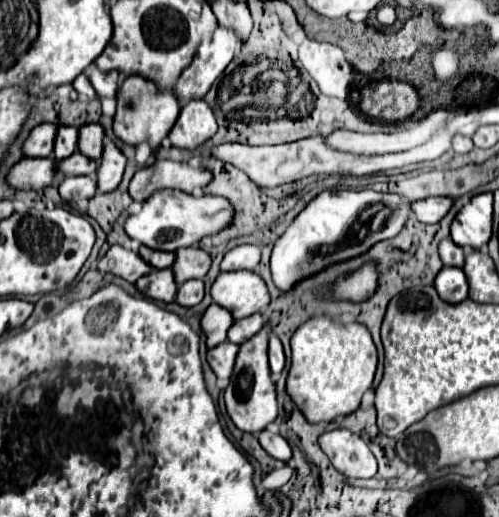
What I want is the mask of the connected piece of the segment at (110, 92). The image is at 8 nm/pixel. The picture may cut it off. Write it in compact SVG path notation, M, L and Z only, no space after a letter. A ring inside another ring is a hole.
M90 65L88 77L90 77L90 81L92 81L92 85L94 85L96 93L98 93L98 99L116 97L116 91L118 91L118 71L102 73L94 65Z

